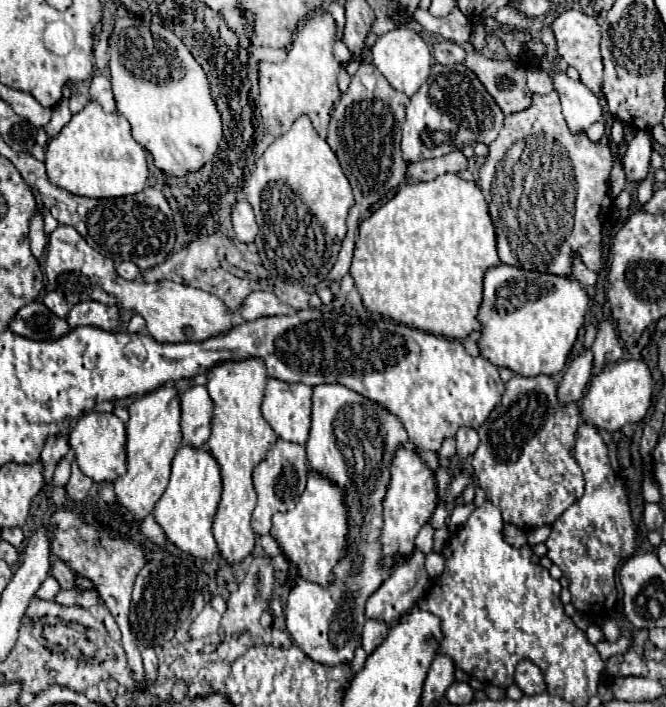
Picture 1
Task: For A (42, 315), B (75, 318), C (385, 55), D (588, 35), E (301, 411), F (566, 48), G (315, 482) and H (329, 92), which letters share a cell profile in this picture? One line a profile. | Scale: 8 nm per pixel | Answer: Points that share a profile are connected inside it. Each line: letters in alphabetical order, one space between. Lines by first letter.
A
B
C
D F
E
G
H

